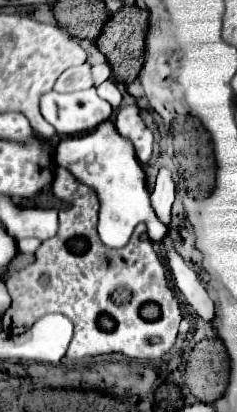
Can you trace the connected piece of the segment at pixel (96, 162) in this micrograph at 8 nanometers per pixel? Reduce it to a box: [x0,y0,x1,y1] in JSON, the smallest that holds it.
[54,122,166,248]

